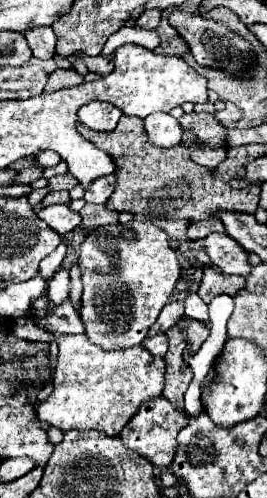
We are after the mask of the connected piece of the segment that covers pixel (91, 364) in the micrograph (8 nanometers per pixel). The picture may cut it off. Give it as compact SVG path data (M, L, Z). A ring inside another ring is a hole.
M86 333L60 335L58 365L54 369L54 389L42 405L38 419L62 431L98 429L106 435L118 435L138 411L140 403L162 395L164 389L164 357L156 357L144 347L128 347L106 351L88 341Z

